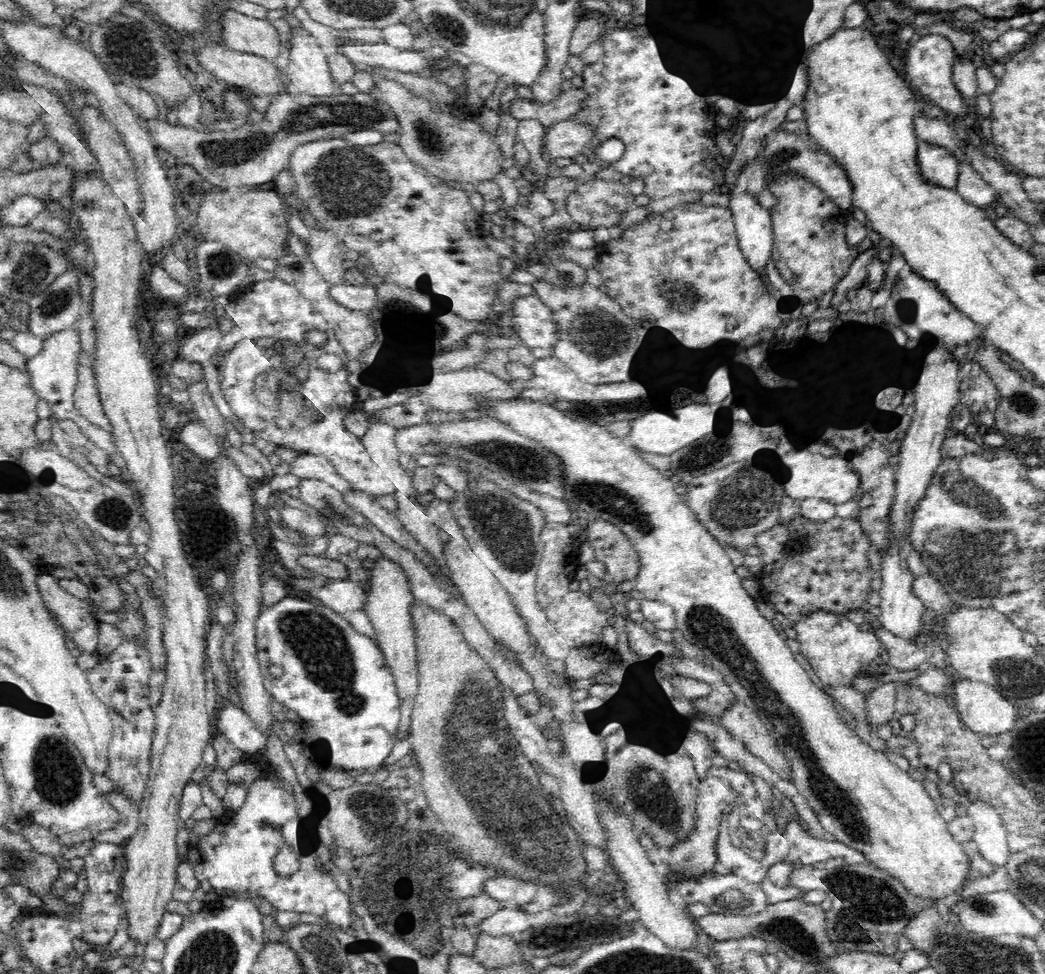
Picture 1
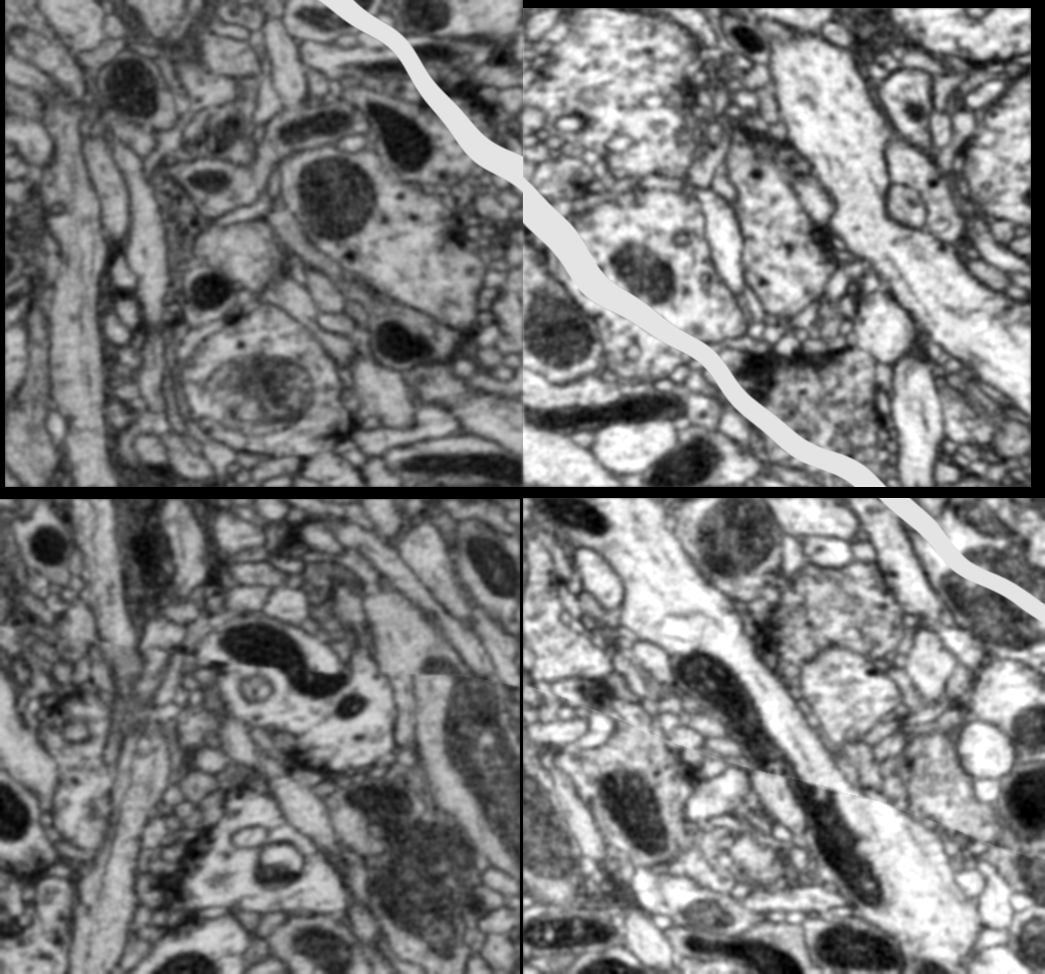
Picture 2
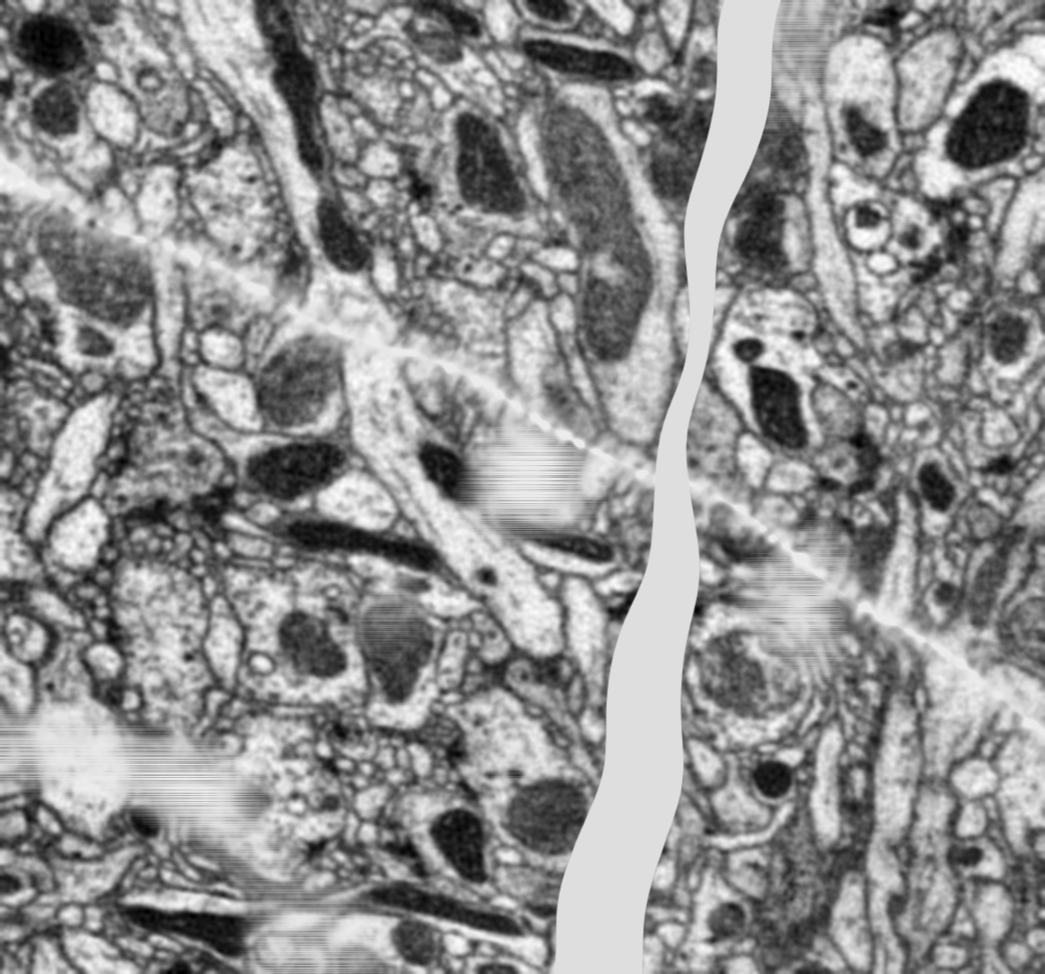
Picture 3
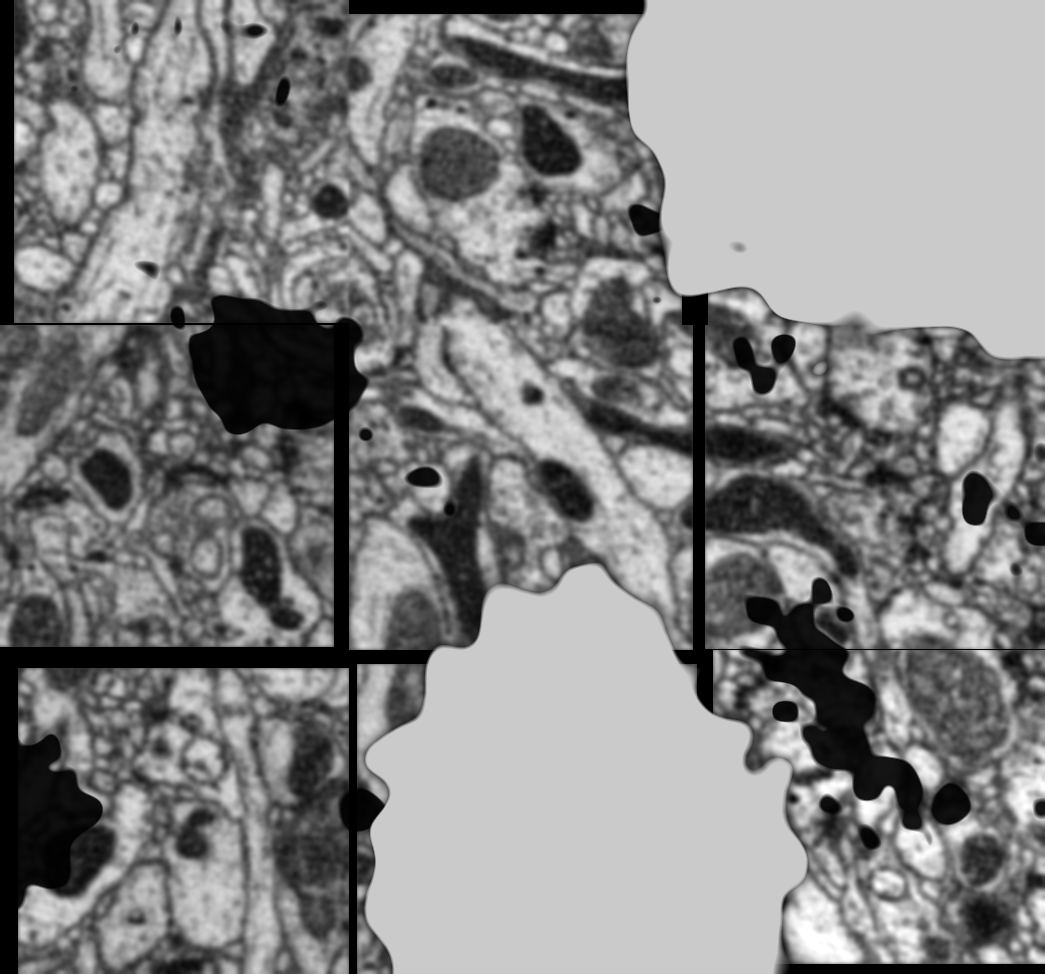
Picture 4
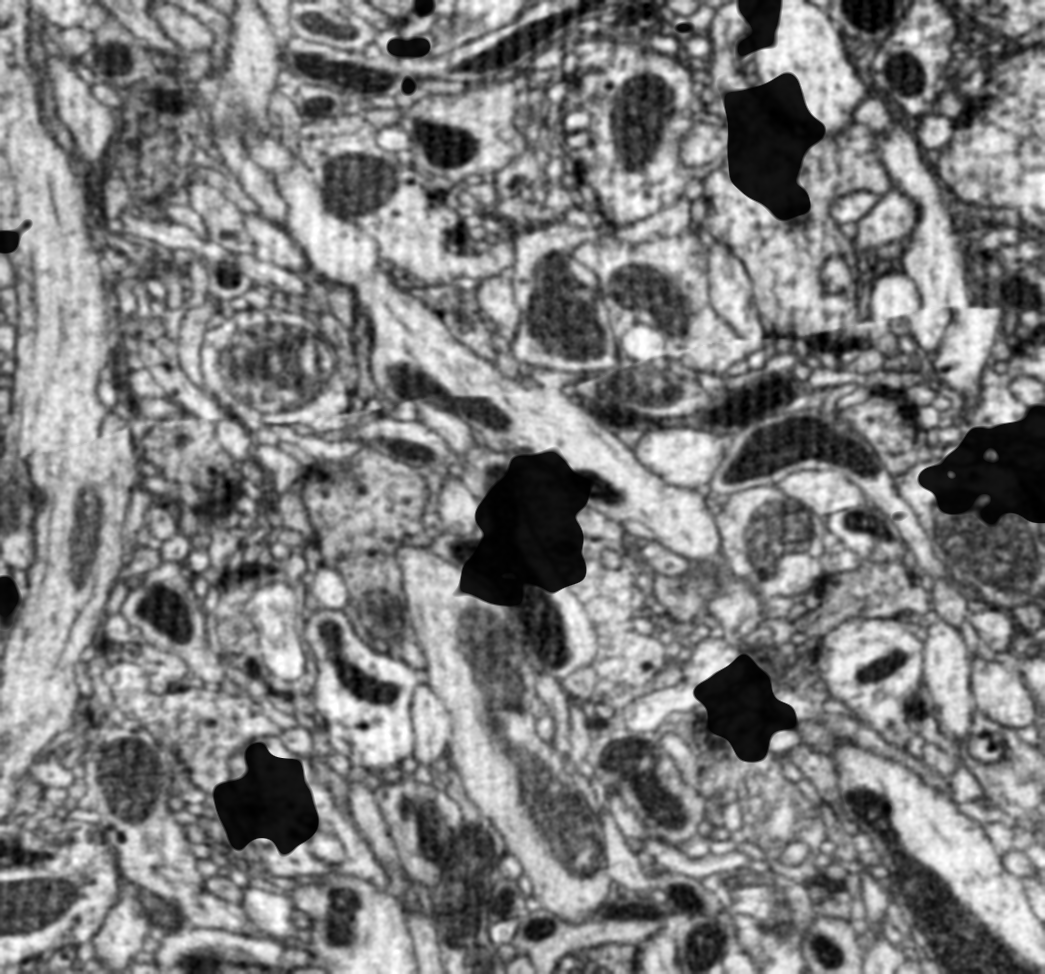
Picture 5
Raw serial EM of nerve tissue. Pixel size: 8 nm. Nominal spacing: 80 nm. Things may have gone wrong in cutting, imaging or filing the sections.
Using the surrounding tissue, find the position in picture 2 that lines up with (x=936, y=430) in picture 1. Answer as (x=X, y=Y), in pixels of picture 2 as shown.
(x=928, y=458)

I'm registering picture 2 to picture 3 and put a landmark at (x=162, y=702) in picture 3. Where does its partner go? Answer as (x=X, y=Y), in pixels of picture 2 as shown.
(x=761, y=169)

